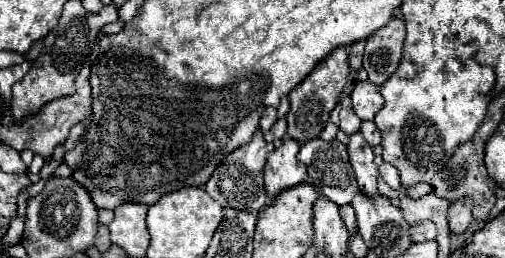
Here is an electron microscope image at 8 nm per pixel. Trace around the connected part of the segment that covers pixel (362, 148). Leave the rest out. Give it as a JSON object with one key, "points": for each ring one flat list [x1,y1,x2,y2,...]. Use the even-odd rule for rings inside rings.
{"points":[[355,133,355,135,349,137,347,151,349,151,349,161,353,165,355,179,357,179,357,185,361,189,361,193,369,195,371,199,379,199,381,193,377,189,379,171,377,171,377,165,373,161,375,155,373,155,369,143,363,139,361,133]]}

